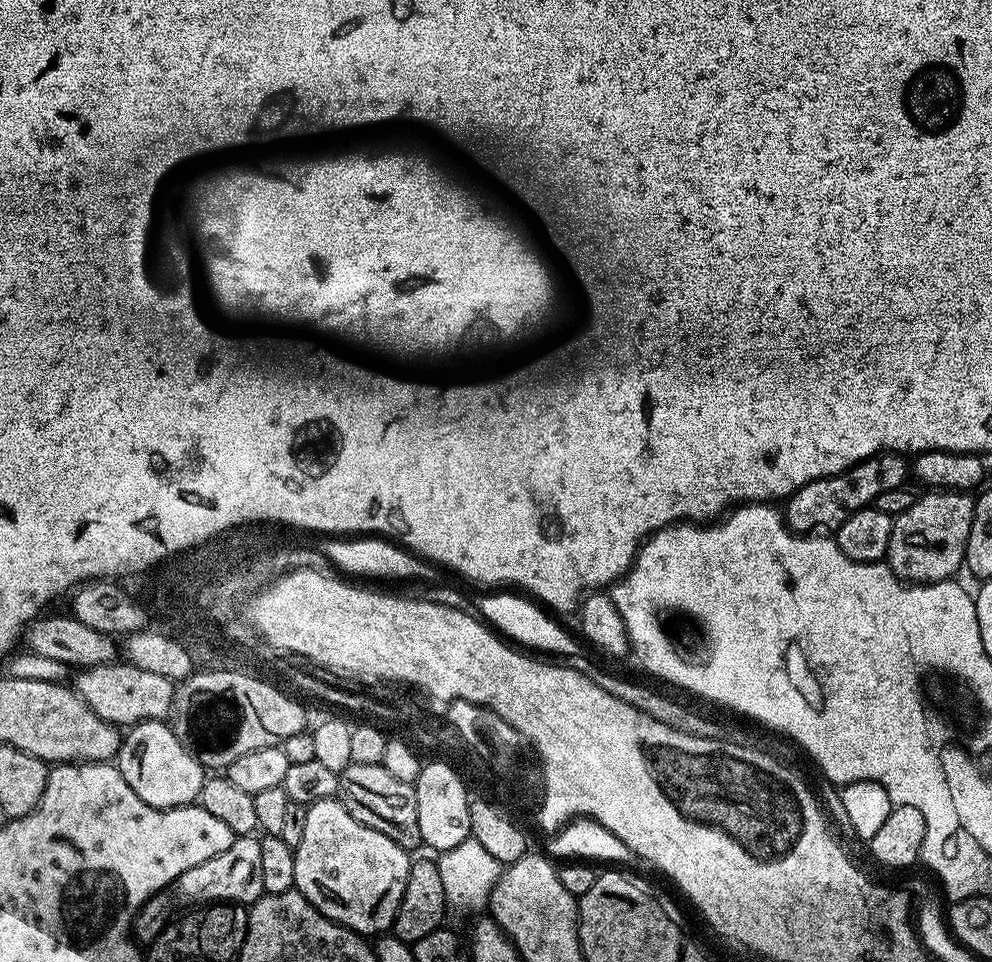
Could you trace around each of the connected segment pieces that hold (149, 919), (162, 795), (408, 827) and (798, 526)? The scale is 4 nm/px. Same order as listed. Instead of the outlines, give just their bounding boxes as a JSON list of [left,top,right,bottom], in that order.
[[134,835,265,942],[118,720,206,808],[338,764,421,850],[782,452,910,534]]

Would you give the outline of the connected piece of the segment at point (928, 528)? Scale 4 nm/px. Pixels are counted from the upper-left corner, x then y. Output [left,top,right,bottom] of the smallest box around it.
[886,490,975,584]

